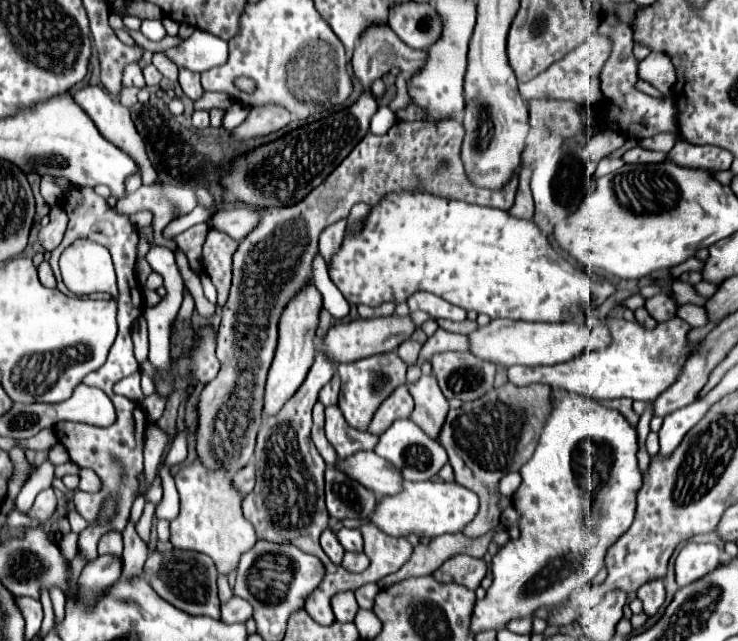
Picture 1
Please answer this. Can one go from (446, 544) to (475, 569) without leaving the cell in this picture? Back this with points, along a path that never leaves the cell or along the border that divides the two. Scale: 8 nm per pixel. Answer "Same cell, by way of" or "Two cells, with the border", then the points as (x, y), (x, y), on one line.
Two cells, with the border (431, 576), (431, 573), (434, 573), (447, 559), (450, 559), (452, 556), (467, 554), (470, 556), (478, 557), (479, 559), (483, 558)

